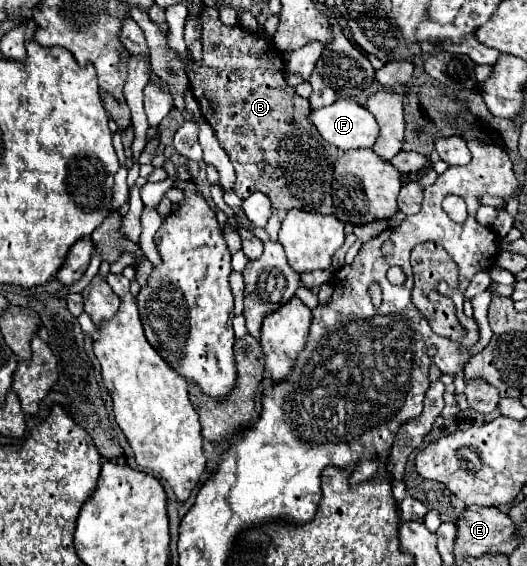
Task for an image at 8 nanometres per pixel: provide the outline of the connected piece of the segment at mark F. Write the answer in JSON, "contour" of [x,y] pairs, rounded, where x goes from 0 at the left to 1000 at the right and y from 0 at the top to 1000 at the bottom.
{"contour":[[[638,177],[626,187],[611,187],[588,198],[588,212],[607,233],[607,240],[645,265],[672,265],[672,261],[706,261],[717,244],[717,219],[710,205],[683,184],[668,177]]]}

